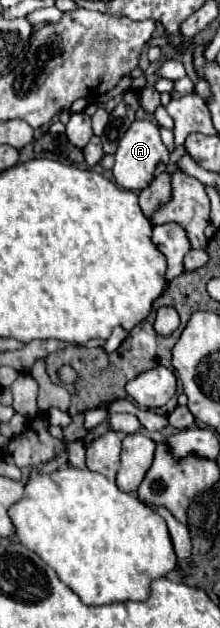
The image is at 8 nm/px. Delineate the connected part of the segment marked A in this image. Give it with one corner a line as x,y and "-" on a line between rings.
136,120
130,130
124,134
124,138
120,140
118,144
118,152
114,154
116,156
116,164
114,164
114,178
116,178
116,184
126,188
126,190
134,190
134,192
140,192
144,188
148,188
148,184
154,180
154,170
156,166
162,162
166,164
168,158
170,158
170,152
168,148
162,144
160,140
160,130
148,122
148,120

